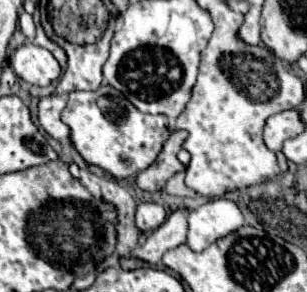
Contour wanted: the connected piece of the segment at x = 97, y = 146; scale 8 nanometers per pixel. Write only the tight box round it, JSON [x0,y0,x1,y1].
[63,85,167,179]

